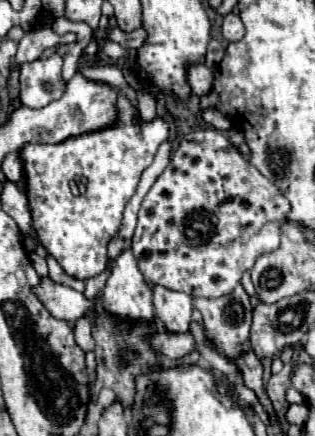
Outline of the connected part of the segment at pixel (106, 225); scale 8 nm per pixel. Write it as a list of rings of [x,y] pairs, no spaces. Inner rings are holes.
[[[119,90],[117,94],[119,94],[119,102],[117,102],[119,118],[117,124],[113,124],[111,128],[75,136],[61,144],[25,144],[21,148],[23,172],[27,176],[27,200],[31,206],[33,226],[47,252],[59,262],[59,266],[65,270],[67,276],[77,280],[89,280],[107,268],[107,244],[119,230],[123,208],[135,194],[141,172],[147,166],[151,166],[159,144],[165,142],[169,136],[169,124],[163,118],[155,118],[153,122],[141,122],[141,126],[135,126],[133,116],[139,114],[137,108]],[[75,176],[87,178],[87,190],[79,196],[71,194],[69,188],[69,182]]]

